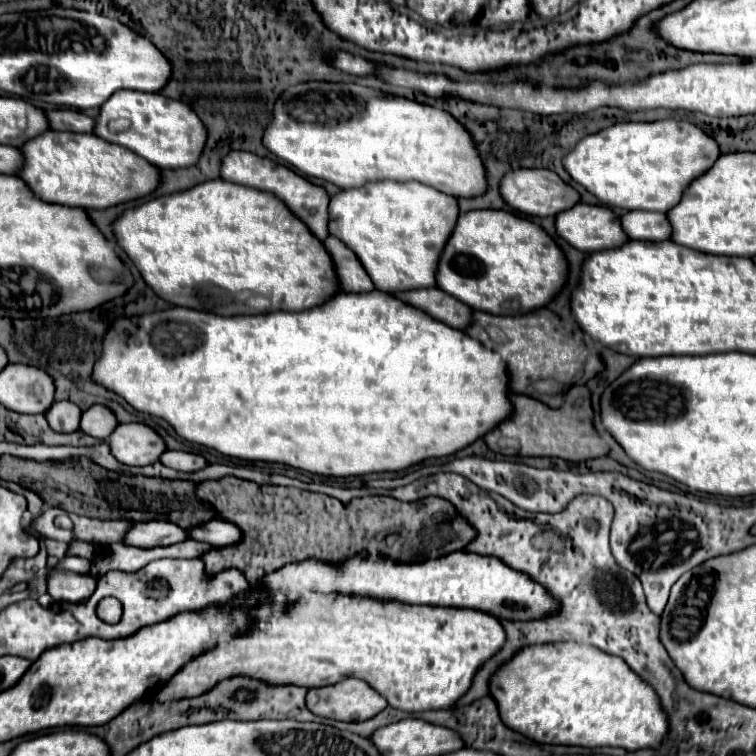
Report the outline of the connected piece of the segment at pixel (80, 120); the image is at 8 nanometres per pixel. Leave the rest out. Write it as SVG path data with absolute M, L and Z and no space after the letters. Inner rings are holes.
M46 110L46 118L52 130L70 130L70 132L92 132L94 120L80 110Z

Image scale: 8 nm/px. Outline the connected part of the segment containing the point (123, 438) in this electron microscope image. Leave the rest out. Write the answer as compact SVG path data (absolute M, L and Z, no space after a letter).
M118 424L106 442L112 456L126 466L154 464L166 450L164 440L146 424Z

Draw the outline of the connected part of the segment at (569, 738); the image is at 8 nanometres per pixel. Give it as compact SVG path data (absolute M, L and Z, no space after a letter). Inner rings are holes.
M578 642L538 644L522 648L510 662L506 662L490 682L490 694L500 708L500 718L508 728L540 742L564 746L616 746L628 752L658 748L668 734L668 716L656 700L656 690L636 676L618 656L604 654L602 650Z

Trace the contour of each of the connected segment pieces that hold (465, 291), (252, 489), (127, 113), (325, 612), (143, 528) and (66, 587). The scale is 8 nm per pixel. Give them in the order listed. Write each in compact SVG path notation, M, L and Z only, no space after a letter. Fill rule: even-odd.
M472 210L460 212L456 226L446 240L436 270L436 288L452 294L474 310L490 314L526 314L532 308L548 304L566 280L566 258L558 244L534 222L518 218L506 210Z
M234 476L200 482L196 494L210 502L220 512L222 520L240 526L244 532L238 544L208 550L202 556L206 570L216 574L226 568L238 568L252 586L258 584L262 574L286 566L292 558L304 560L312 556L318 560L332 560L336 548L360 548L360 552L380 552L398 562L416 562L464 550L476 538L476 530L456 512L456 506L434 496L416 502L368 496L342 504L326 494L286 486L258 486L256 482ZM332 536L336 536L336 540L332 540ZM328 544L336 544L336 548L328 548Z
M118 90L116 94L112 94L100 106L96 116L96 126L94 126L96 136L132 150L134 154L138 154L140 158L148 160L158 168L182 168L182 166L196 164L206 140L204 130L206 128L202 120L186 104L172 98L164 98L160 94L134 92L134 90ZM118 118L128 120L130 128L112 132L108 124Z
M304 594L294 600L274 600L262 606L266 626L254 628L246 636L234 638L228 644L220 644L200 658L186 664L152 700L172 700L200 696L210 690L218 680L244 674L268 680L270 684L296 684L306 688L330 686L342 678L360 678L378 690L392 708L404 712L448 710L452 708L472 686L472 680L480 666L490 660L500 646L506 644L506 632L498 618L464 608L440 608L440 606L408 606L398 602L370 600L370 598L342 598Z
M136 522L132 530L124 536L124 542L136 548L156 548L172 546L188 538L188 532L172 522Z
M50 568L47 575L47 593L56 602L84 602L96 590L92 574L78 574Z

